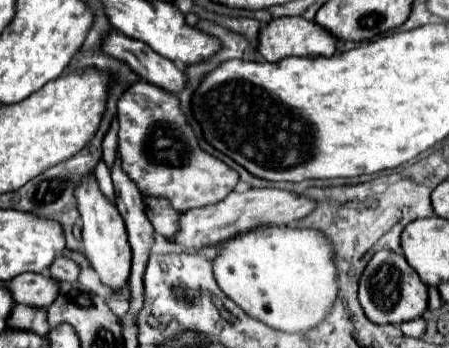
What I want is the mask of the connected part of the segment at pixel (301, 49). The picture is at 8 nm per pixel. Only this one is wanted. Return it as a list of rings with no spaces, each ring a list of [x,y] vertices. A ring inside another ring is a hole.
[[[279,17],[267,23],[267,27],[259,29],[257,51],[265,61],[281,61],[283,57],[331,57],[335,53],[335,37],[331,37],[317,23],[307,21],[303,17]]]

